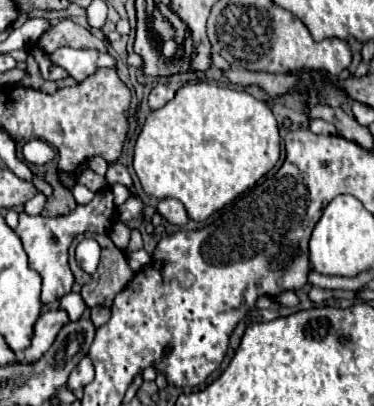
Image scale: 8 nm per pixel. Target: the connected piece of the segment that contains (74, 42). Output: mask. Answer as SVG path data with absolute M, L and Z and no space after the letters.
M59 20L55 26L51 26L47 32L39 36L35 42L37 48L45 50L51 54L53 50L61 46L71 46L71 48L95 48L99 52L107 52L107 44L99 38L95 38L87 28L81 28L73 20Z

